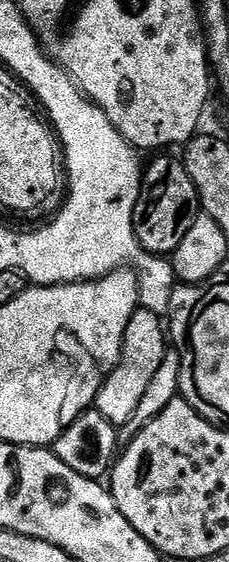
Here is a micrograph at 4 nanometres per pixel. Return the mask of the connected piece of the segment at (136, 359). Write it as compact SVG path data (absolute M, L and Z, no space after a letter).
M145 307L136 308L125 330L123 353L119 355L115 369L107 376L99 393L96 394L94 411L105 414L105 418L109 418L109 422L116 426L129 422L129 418L133 418L133 414L137 411L137 405L141 403L145 390L149 390L149 382L153 374L157 374L157 370L161 367L161 358L165 358L168 350L169 336L161 317Z

